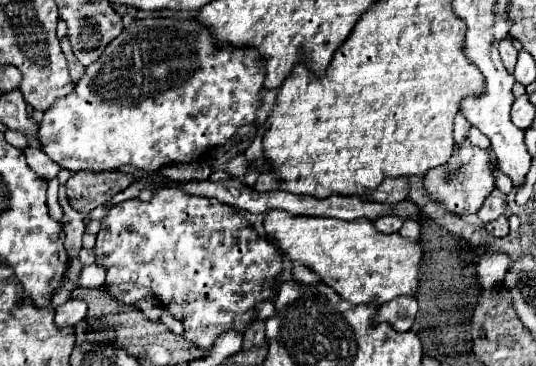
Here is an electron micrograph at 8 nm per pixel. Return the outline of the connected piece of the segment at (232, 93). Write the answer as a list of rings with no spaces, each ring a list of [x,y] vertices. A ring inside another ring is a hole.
[[[142,19],[142,21],[132,21],[132,25],[128,29],[124,29],[120,33],[120,37],[116,37],[106,51],[102,53],[102,57],[86,67],[86,75],[76,83],[74,91],[68,97],[58,99],[54,105],[50,105],[50,109],[44,113],[44,119],[38,127],[38,141],[42,151],[54,161],[58,163],[62,169],[68,171],[108,171],[108,169],[120,169],[124,165],[134,165],[138,169],[144,171],[160,171],[162,167],[166,167],[168,163],[190,163],[198,157],[202,157],[208,149],[212,147],[220,147],[224,145],[238,127],[254,123],[256,119],[256,111],[260,107],[260,91],[264,89],[264,61],[258,57],[258,53],[254,49],[238,49],[238,47],[230,47],[230,45],[212,45],[214,39],[206,37],[206,33],[210,35],[210,31],[206,27],[202,27],[198,21],[190,19],[190,21],[176,21],[176,19]]]

